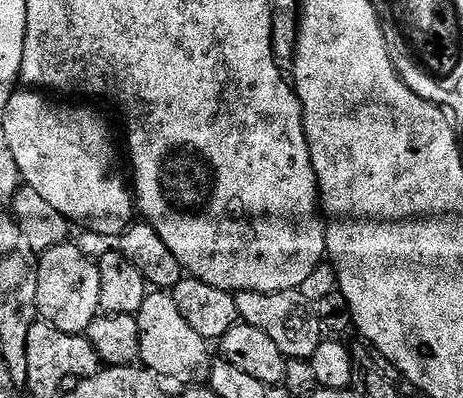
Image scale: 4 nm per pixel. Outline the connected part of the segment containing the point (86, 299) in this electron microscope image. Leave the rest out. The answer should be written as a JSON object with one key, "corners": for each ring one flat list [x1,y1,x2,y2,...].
{"corners":[[67,241,41,252,38,260,38,313,56,329,81,335,89,332,90,323,100,315,100,273,97,262,72,244]]}

